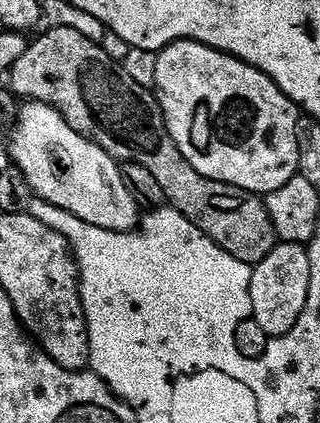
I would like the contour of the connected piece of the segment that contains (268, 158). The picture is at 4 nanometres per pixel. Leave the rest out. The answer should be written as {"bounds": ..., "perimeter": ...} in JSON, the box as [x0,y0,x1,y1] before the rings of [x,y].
{"bounds":[153,42,299,196],"perimeter":[[[173,42],[158,53],[157,59],[159,65],[155,67],[153,90],[165,118],[165,127],[195,172],[258,196],[275,192],[283,188],[287,180],[298,177],[299,108],[277,87],[271,76],[235,56],[198,42]]]}

